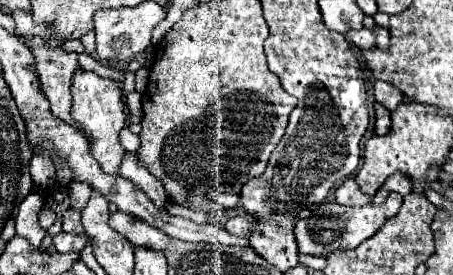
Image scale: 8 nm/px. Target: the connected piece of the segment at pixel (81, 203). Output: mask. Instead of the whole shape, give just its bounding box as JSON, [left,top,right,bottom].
[69,182,91,212]

